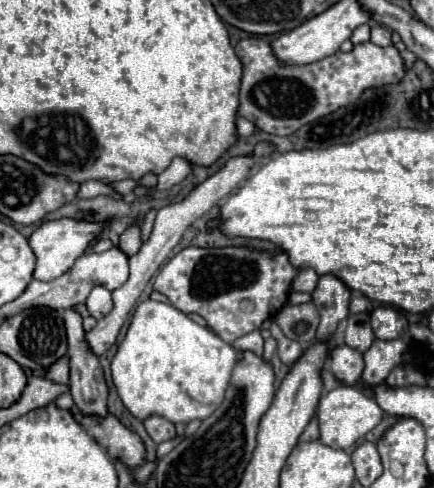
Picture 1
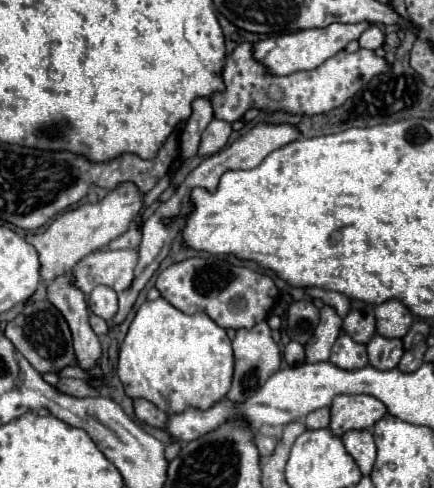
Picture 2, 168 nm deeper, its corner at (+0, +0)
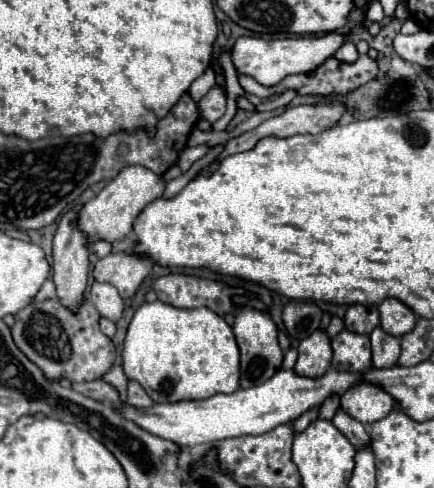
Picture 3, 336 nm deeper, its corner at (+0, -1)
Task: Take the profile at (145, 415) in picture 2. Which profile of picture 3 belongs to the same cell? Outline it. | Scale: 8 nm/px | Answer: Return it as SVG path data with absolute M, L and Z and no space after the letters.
M135 381L129 383L127 401L129 401L129 405L135 407L135 409L145 409L145 407L151 407L151 405L153 405L151 397L149 397L149 395L143 391L143 387L141 387L139 383L135 383Z

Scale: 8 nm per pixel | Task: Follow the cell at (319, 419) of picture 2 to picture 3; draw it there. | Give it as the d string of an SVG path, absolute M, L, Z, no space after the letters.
M333 395L331 399L327 399L327 401L319 407L319 417L325 419L325 421L331 421L337 411L339 411L339 397Z

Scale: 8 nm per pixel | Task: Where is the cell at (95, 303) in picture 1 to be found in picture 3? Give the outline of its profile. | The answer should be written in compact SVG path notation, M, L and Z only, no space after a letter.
M93 283L91 291L89 291L89 301L95 305L99 315L109 321L117 321L125 307L123 299L115 291L115 287L109 283Z

